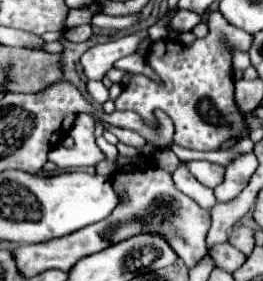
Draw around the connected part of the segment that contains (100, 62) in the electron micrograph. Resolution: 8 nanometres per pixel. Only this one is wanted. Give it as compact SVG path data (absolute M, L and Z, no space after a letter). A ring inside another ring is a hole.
M139 30L139 32L127 34L123 38L117 38L117 40L89 48L81 56L81 66L83 66L85 78L87 80L101 80L105 76L105 72L113 66L115 60L135 54L145 38L149 38L147 30Z

